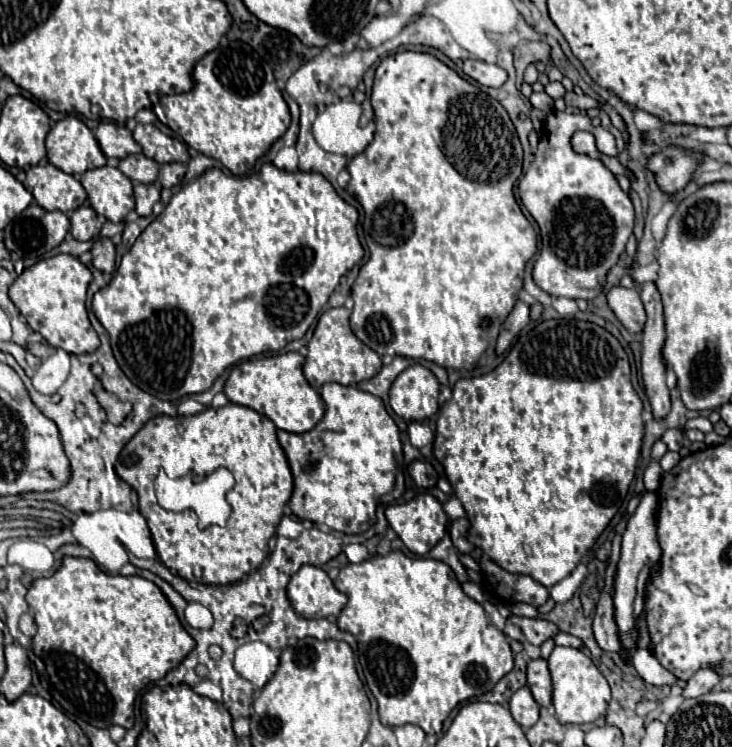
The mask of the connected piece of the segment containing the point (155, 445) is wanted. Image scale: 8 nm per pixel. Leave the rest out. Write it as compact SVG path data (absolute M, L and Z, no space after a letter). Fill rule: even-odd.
M229 403L219 409L209 407L193 417L153 417L123 447L115 471L137 491L139 513L147 519L157 555L167 569L175 569L187 581L207 585L237 583L251 569L259 569L293 491L293 475L275 433L277 427L269 417L259 415L251 407ZM159 461L177 461L177 471L193 471L197 479L203 479L219 467L229 469L237 483L227 493L227 501L233 507L227 525L199 529L193 511L173 513L163 509L153 491Z

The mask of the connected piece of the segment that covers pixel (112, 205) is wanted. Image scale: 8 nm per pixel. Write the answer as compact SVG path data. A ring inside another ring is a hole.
M97 167L81 175L81 185L87 191L91 207L105 215L111 223L125 221L127 213L135 209L133 183L117 167Z

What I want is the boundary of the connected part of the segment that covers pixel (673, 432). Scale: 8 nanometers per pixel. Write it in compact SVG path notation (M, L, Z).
M667 429L661 435L661 439L665 441L665 445L667 445L669 451L679 451L681 449L681 441L683 441L683 433L679 429Z

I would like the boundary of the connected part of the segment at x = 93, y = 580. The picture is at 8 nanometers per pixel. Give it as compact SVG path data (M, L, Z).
M65 557L63 559L63 565L61 569L51 575L51 577L45 577L45 579L37 579L33 581L29 593L27 593L27 603L29 607L33 609L33 615L35 615L35 623L37 623L37 633L33 637L33 653L37 657L43 659L45 667L47 667L47 673L49 673L49 681L51 681L51 687L49 687L49 693L51 697L63 707L63 711L75 715L75 717L81 717L83 721L87 721L89 725L93 727L99 727L99 729L107 729L111 725L121 725L125 729L131 729L133 727L133 721L135 721L135 715L133 715L133 705L135 705L135 699L137 699L137 693L141 689L145 689L151 681L157 681L161 677L165 677L167 671L171 671L173 667L177 667L185 657L187 653L195 647L195 641L193 637L183 629L183 625L179 623L173 607L167 603L165 595L161 593L161 589L143 579L143 577L123 577L123 575L109 575L105 571L101 571L97 567L95 561L91 559L81 559L81 557Z

